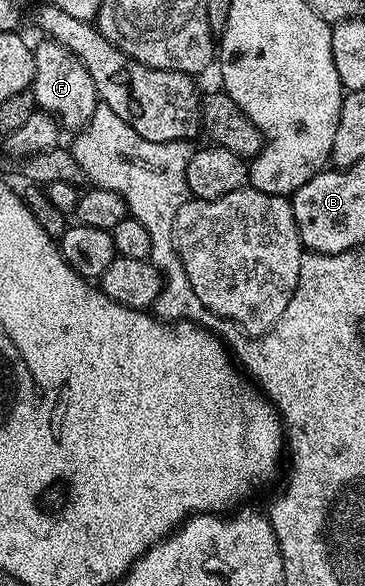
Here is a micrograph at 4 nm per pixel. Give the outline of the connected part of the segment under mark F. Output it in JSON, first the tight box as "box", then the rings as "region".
{"box":[30,38,100,130],"region":[[[43,38],[40,41],[40,44],[36,43],[33,48],[35,80],[31,83],[30,91],[35,93],[35,103],[42,111],[58,120],[60,129],[82,130],[100,103],[99,95],[95,93],[93,86],[93,78],[89,78],[89,70],[85,70],[77,54],[65,50],[65,46],[61,46],[56,40]]]}

